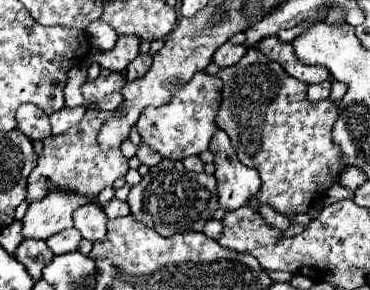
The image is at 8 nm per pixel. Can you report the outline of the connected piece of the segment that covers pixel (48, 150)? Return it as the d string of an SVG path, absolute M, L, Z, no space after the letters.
M89 109L85 113L85 117L75 127L71 127L67 133L53 135L43 141L45 147L39 155L37 167L31 171L31 175L27 179L29 181L29 191L27 191L29 203L45 199L49 195L49 191L53 191L53 189L77 193L77 195L87 197L89 201L95 201L99 191L103 191L105 187L113 187L115 179L125 177L129 165L121 153L121 147L103 149L97 141L97 133L103 127L107 115L109 113Z

